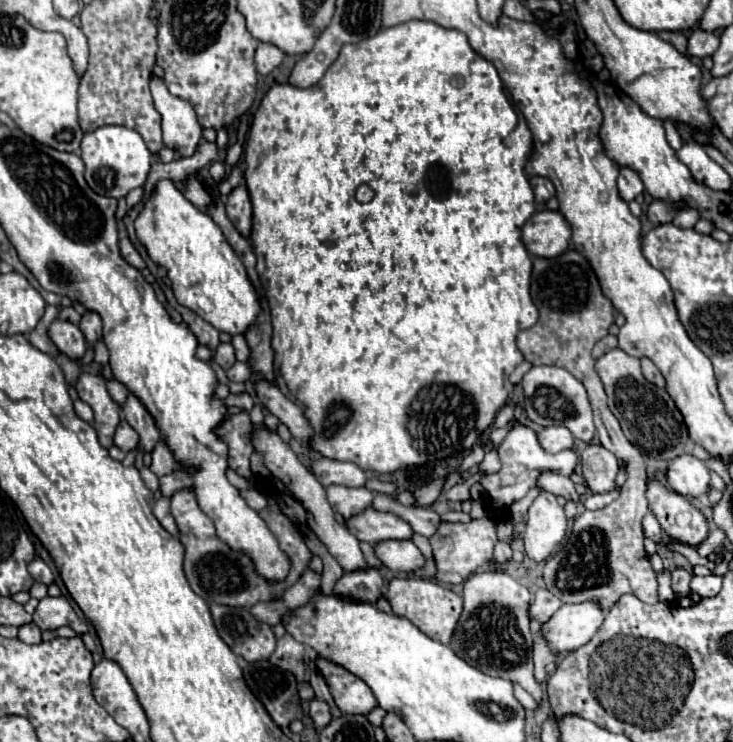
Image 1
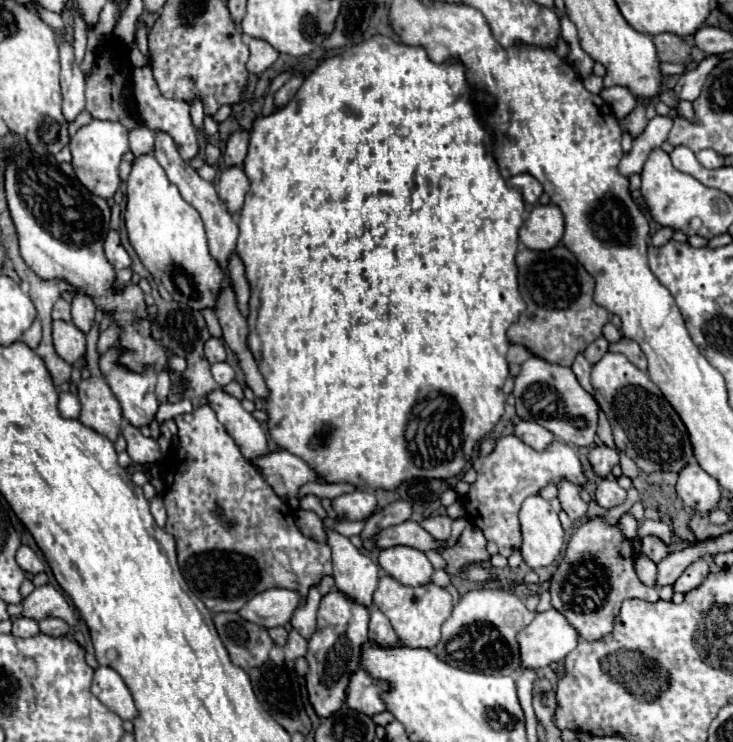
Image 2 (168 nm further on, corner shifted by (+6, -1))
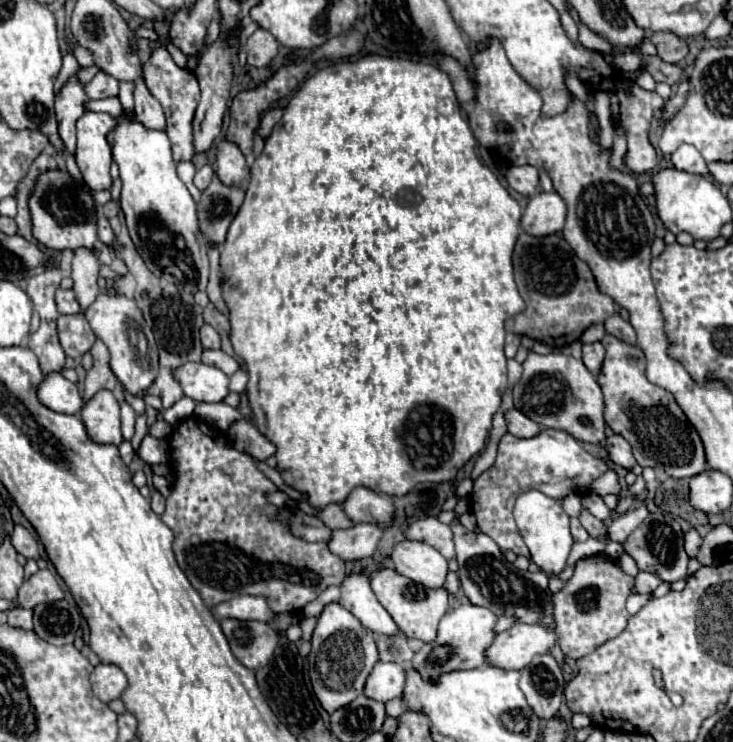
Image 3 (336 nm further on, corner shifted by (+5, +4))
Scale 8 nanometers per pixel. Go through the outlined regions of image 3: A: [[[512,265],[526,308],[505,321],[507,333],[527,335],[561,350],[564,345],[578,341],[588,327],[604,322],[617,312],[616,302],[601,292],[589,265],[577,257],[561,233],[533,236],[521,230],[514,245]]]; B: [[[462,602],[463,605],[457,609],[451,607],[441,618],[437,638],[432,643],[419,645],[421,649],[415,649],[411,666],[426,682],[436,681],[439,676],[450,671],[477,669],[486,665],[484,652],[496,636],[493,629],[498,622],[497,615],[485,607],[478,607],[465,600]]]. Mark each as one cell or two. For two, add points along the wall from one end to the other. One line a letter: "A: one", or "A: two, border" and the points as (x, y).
A: one
B: one

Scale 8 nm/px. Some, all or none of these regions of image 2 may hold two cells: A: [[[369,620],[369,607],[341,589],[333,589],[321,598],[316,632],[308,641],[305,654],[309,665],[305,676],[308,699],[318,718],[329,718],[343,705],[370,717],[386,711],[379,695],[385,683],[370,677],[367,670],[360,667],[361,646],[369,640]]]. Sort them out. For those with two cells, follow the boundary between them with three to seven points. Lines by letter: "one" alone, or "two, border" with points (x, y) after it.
A: two, border (359, 666), (349, 676), (343, 700), (345, 704)

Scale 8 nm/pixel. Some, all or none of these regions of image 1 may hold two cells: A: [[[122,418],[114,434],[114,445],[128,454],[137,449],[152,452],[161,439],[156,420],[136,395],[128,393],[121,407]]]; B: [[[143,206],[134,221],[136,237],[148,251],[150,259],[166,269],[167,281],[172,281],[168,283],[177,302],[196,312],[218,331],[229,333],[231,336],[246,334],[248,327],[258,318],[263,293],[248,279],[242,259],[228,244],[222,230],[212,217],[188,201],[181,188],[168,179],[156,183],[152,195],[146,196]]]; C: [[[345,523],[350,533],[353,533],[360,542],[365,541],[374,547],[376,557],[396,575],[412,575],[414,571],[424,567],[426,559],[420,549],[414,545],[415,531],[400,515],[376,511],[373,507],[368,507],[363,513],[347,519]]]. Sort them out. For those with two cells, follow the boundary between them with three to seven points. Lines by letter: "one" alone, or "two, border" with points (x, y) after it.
A: two, border (122, 418), (137, 433), (138, 448)
B: one
C: two, border (413, 539), (381, 540), (373, 546)

